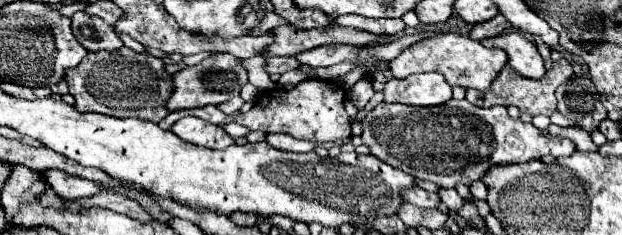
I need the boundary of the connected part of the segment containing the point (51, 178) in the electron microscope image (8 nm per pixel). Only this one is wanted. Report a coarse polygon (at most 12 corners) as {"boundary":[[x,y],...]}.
{"boundary":[[60,169],[42,171],[42,179],[64,199],[100,193],[94,181]]}

